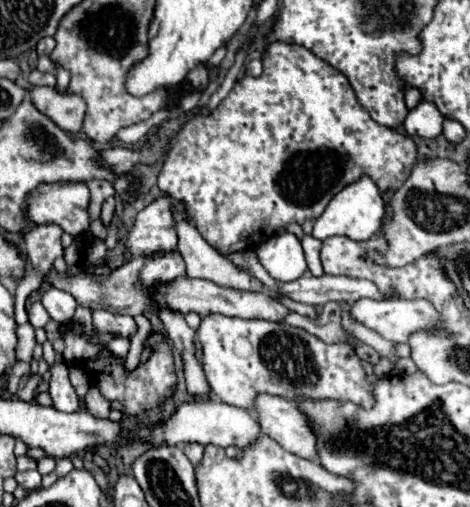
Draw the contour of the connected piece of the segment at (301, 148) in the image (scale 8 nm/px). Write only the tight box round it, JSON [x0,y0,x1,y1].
[158,42,418,254]

